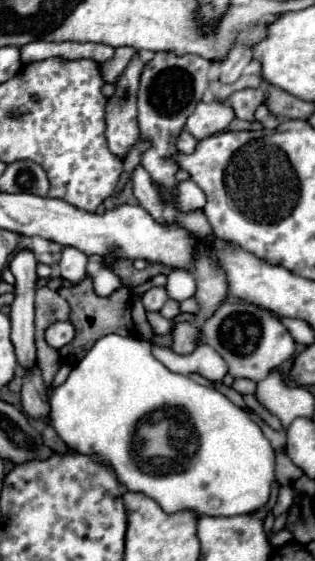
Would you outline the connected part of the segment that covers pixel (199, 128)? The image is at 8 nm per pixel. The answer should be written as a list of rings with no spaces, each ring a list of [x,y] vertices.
[[[199,102],[193,110],[193,114],[187,118],[185,128],[199,140],[213,136],[217,132],[223,132],[231,120],[235,118],[235,112],[229,104],[221,102]]]

